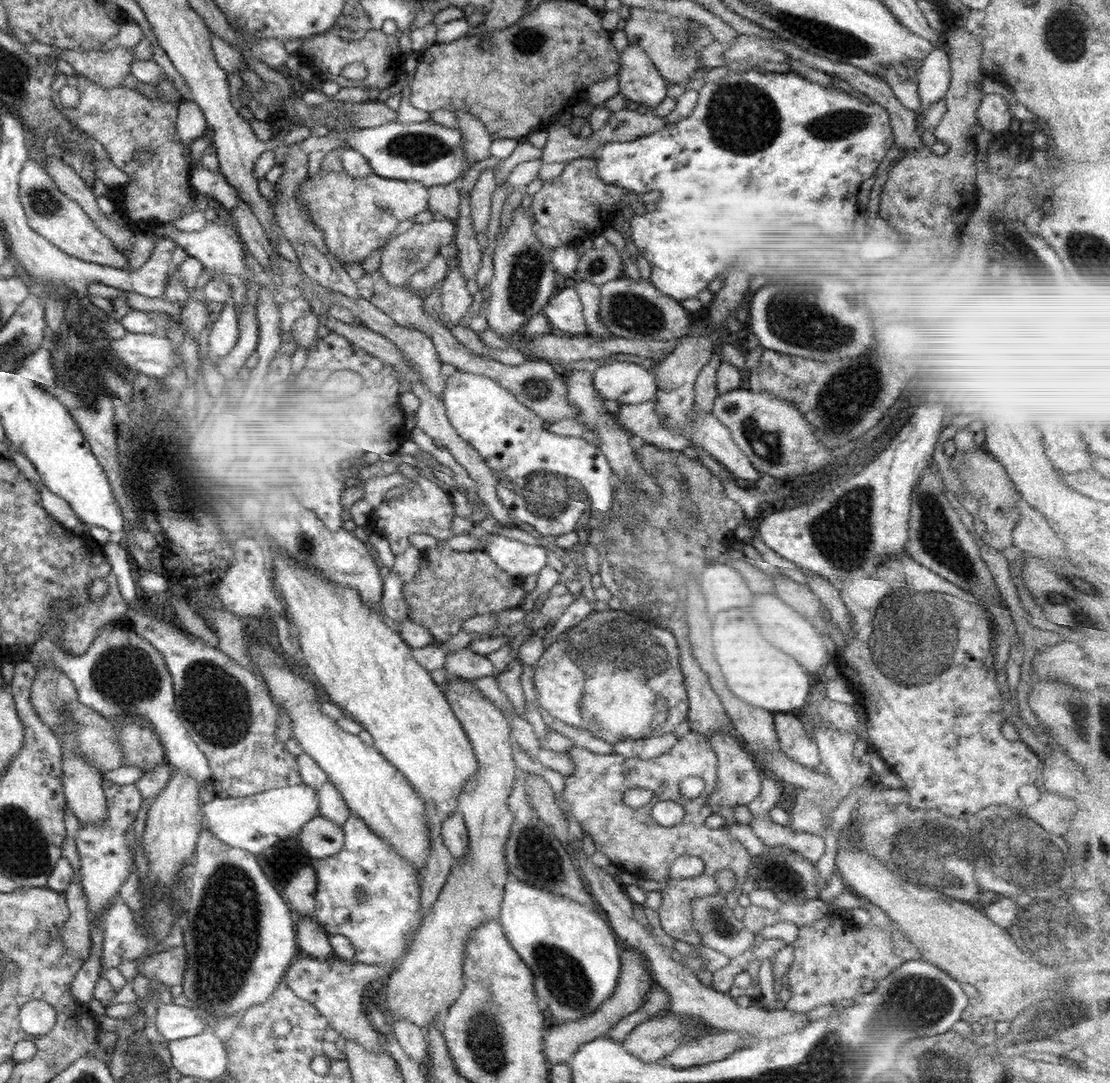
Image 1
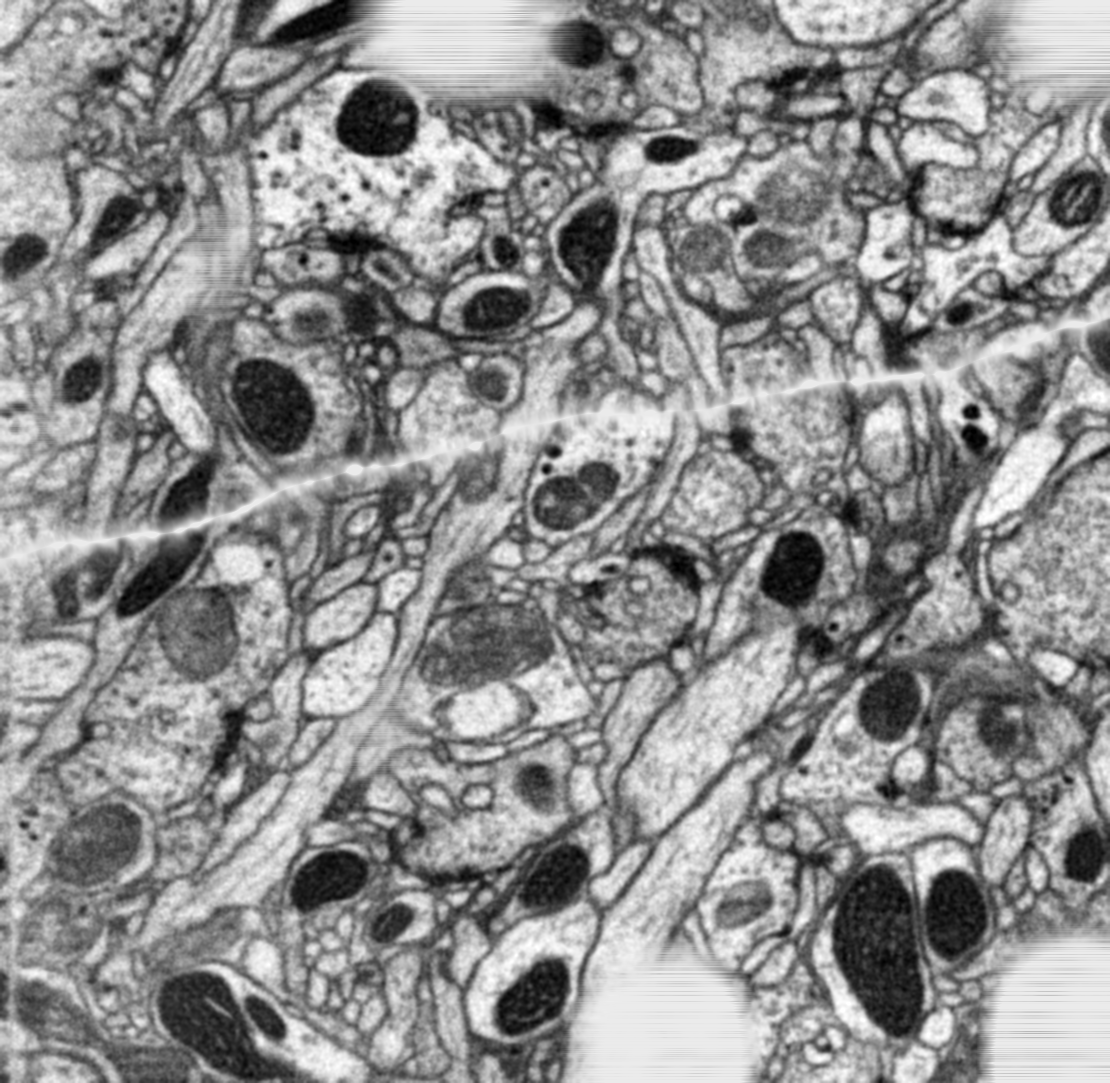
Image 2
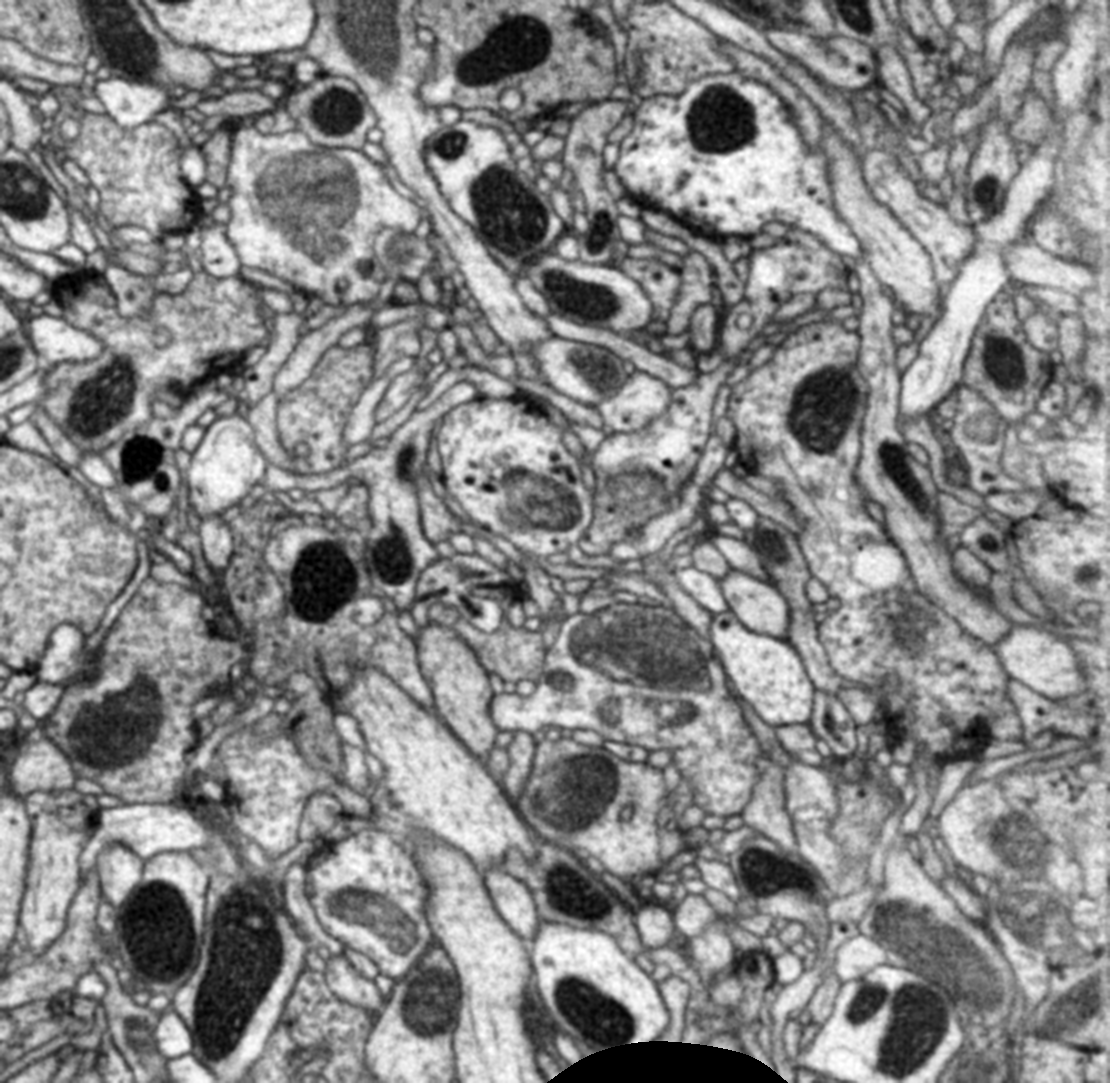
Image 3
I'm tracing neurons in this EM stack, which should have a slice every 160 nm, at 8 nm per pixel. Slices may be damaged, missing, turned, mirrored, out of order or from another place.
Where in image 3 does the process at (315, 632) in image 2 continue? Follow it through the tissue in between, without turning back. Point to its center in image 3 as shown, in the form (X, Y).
(759, 608)

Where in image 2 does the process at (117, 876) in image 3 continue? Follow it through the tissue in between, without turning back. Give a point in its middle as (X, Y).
(1008, 829)

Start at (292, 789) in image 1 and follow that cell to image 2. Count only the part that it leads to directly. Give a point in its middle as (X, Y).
(875, 830)

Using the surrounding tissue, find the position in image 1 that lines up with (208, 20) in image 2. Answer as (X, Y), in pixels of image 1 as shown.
(904, 21)

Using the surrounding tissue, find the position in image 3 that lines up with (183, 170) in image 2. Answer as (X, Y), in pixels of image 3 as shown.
(918, 168)

